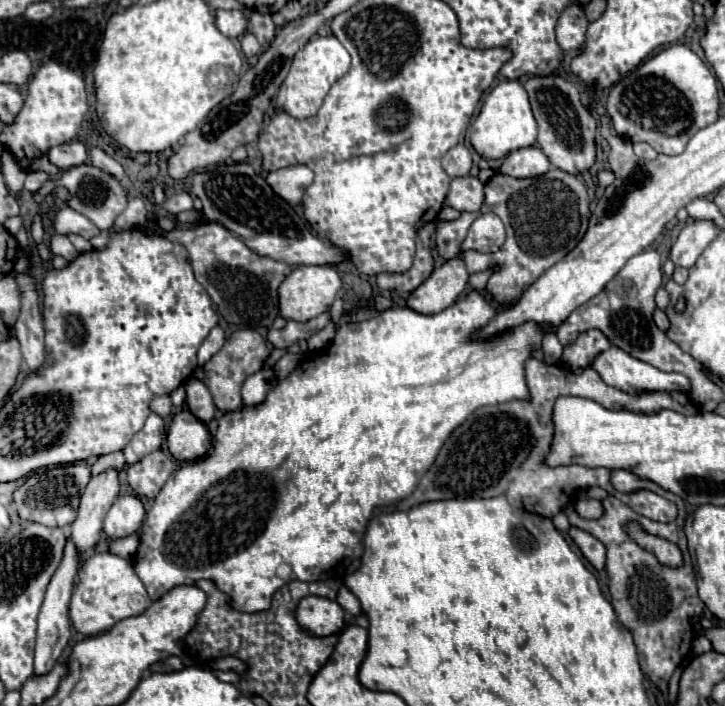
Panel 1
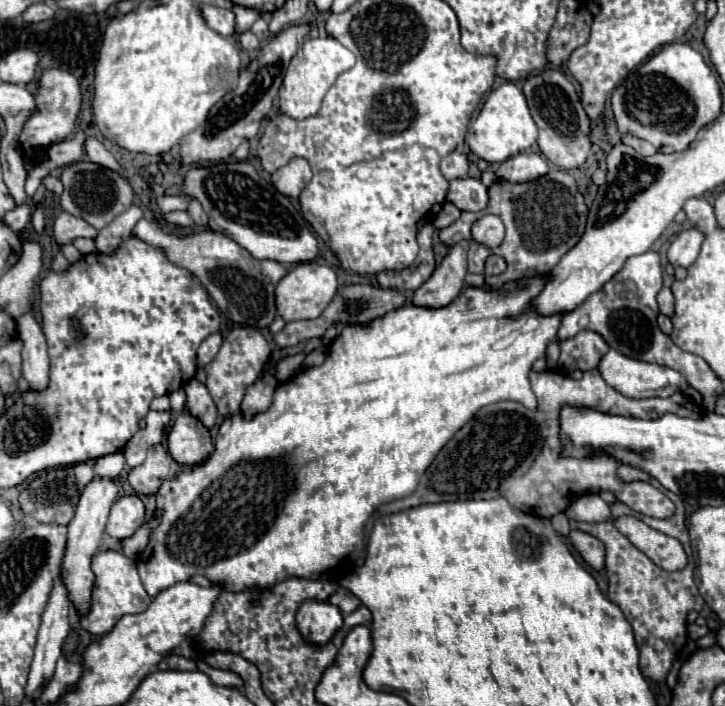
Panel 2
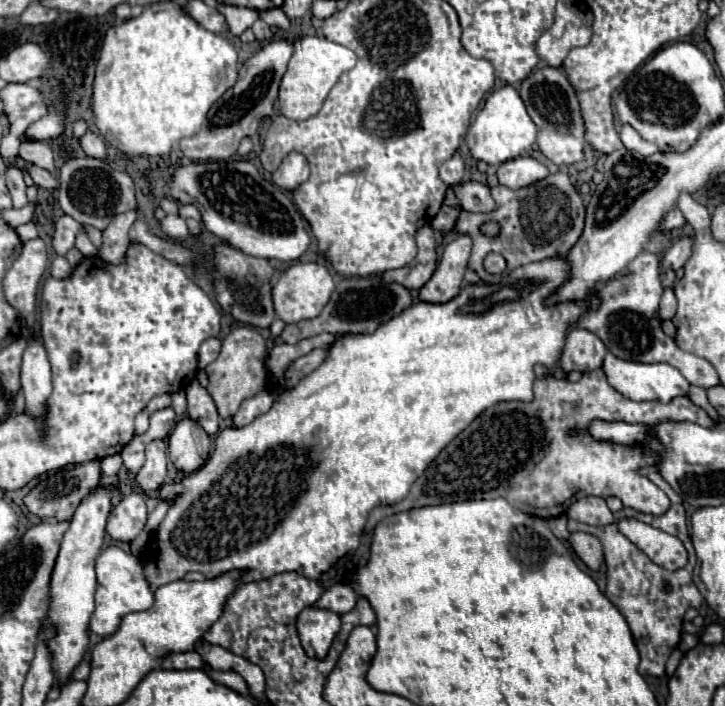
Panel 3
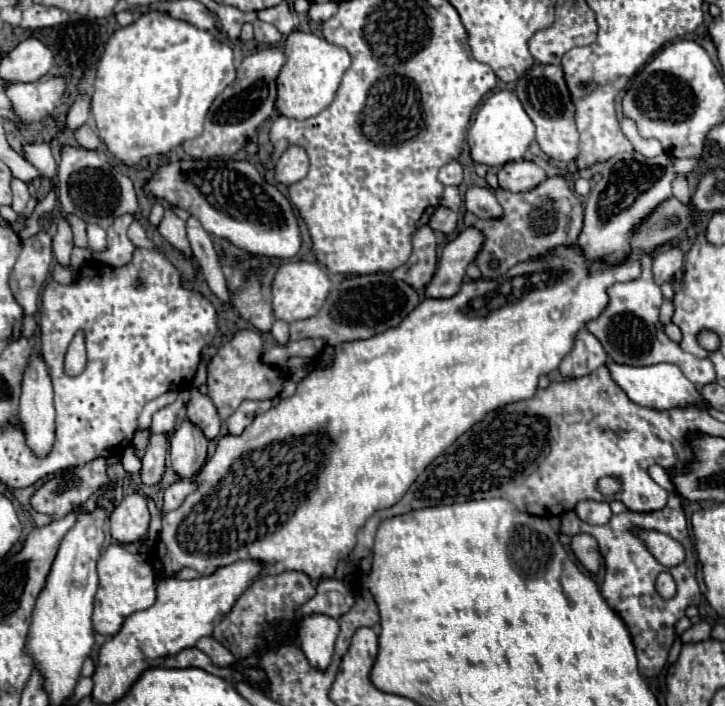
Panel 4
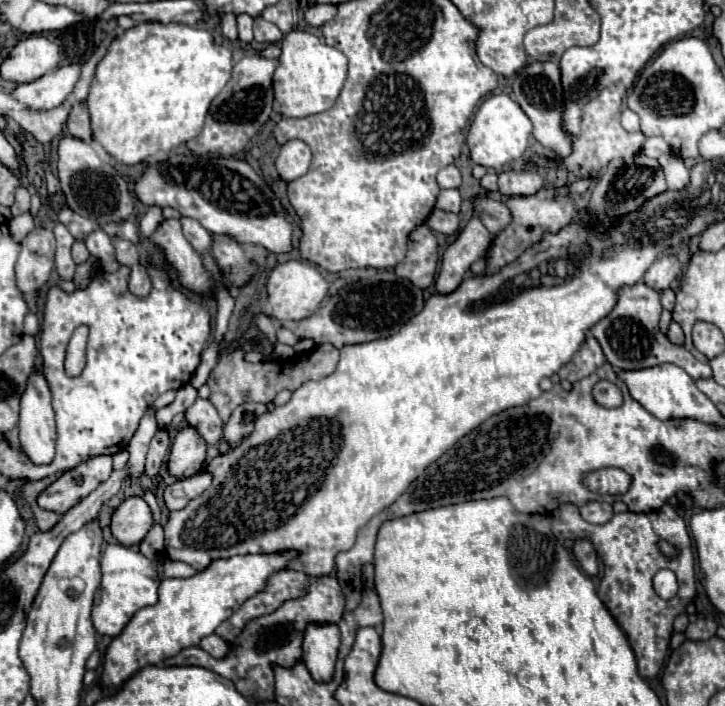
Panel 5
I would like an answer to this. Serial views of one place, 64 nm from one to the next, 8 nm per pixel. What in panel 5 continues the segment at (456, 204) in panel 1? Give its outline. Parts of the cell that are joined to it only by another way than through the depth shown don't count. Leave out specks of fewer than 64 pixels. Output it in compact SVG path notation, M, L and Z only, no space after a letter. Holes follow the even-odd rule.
M484 196L484 198L476 198L474 204L476 204L476 214L482 218L492 238L496 238L512 222L512 214L508 212L506 204L500 200Z

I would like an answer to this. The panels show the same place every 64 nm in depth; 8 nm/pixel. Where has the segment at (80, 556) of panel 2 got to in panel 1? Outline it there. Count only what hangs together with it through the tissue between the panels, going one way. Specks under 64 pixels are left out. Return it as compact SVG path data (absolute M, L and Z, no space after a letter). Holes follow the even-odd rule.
M106 470L90 478L80 498L80 506L76 510L78 516L70 526L70 536L72 540L76 540L76 548L80 548L80 552L94 550L96 544L100 542L104 516L114 504L118 492L120 482L116 470Z

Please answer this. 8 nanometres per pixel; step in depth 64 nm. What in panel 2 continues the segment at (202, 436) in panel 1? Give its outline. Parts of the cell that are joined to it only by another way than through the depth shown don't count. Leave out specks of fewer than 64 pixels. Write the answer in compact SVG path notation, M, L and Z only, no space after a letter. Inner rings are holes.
M182 412L174 420L174 426L168 434L168 450L178 464L202 464L212 452L210 432L204 430L200 420L196 420L188 412Z

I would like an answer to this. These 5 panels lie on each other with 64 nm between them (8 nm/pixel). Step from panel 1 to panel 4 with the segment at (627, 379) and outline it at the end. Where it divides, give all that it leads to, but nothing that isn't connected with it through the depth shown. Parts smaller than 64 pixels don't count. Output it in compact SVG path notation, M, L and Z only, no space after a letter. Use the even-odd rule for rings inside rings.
M608 364L612 378L616 380L616 384L628 394L628 398L640 406L646 408L660 408L660 412L664 412L664 408L686 408L688 404L694 404L700 410L708 408L708 402L700 396L700 390L696 388L696 384L692 384L682 370L676 364L654 364L654 366L624 366L624 364Z

